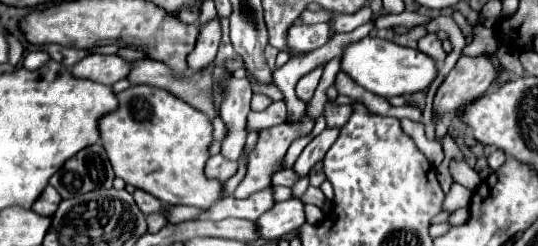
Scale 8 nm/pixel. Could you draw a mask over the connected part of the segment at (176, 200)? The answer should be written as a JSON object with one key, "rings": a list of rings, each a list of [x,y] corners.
{"rings":[[[133,85],[115,97],[119,101],[119,107],[99,119],[101,145],[107,151],[115,175],[137,189],[153,193],[167,205],[193,205],[207,209],[217,203],[221,199],[221,183],[207,179],[203,173],[205,161],[209,159],[209,143],[213,131],[205,113],[193,109],[177,95],[153,85]]]}

